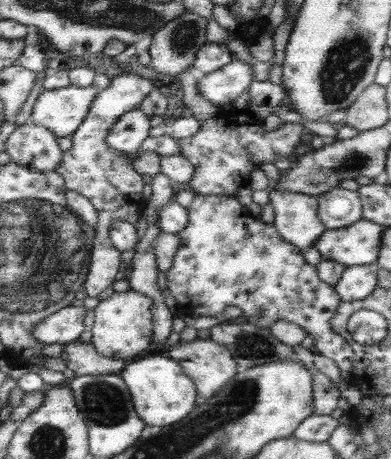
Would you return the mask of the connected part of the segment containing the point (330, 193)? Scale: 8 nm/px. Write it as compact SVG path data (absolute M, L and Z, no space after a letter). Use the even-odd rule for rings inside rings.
M334 186L316 197L316 216L326 229L348 227L361 219L362 205L357 191Z

